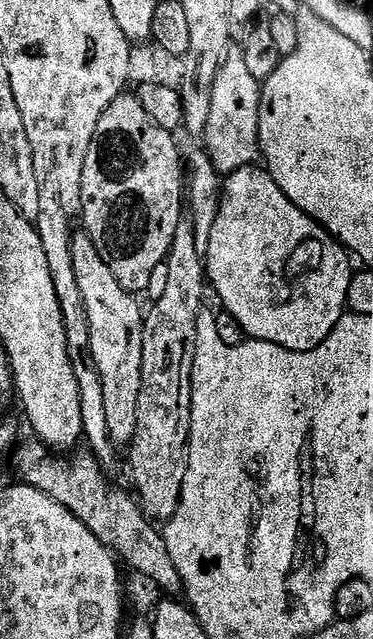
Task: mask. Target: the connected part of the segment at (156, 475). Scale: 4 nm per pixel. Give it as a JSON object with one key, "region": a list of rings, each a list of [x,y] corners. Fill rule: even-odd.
{"region":[[[198,233],[195,237],[186,237],[186,235],[179,236],[176,242],[176,248],[173,250],[172,256],[168,261],[170,278],[167,279],[166,290],[162,293],[162,302],[159,303],[158,310],[154,313],[154,318],[150,317],[149,320],[146,321],[146,334],[144,335],[143,343],[143,385],[139,401],[139,415],[141,417],[141,422],[138,425],[138,436],[132,445],[132,448],[134,448],[134,454],[131,455],[130,461],[134,464],[134,477],[138,480],[139,494],[137,493],[137,496],[140,498],[141,504],[145,506],[155,518],[162,517],[161,519],[169,519],[173,517],[174,513],[178,510],[179,503],[182,501],[182,492],[184,491],[184,485],[186,483],[186,466],[190,456],[190,424],[192,423],[192,407],[194,406],[194,383],[192,378],[196,368],[196,358],[200,353],[200,318],[204,313],[204,310],[202,310],[202,296],[205,295],[206,289],[208,293],[208,272],[206,270],[206,262],[203,254],[201,252],[197,253],[194,248],[198,248],[199,251],[202,251],[207,248],[207,245],[208,241],[204,233],[203,235]]]}

